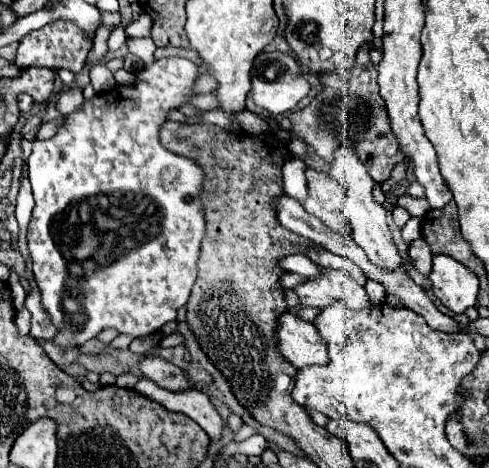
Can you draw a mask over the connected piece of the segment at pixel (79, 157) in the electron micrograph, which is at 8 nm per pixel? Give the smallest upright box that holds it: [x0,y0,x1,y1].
[27,57,205,349]

